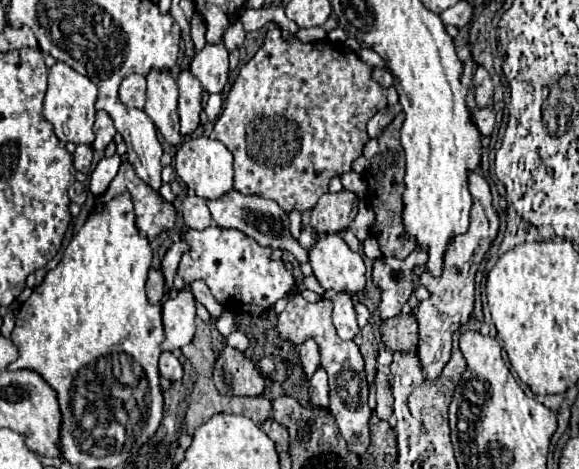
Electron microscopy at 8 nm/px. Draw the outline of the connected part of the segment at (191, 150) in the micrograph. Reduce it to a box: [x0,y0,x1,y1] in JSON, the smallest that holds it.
[175,136,233,200]

